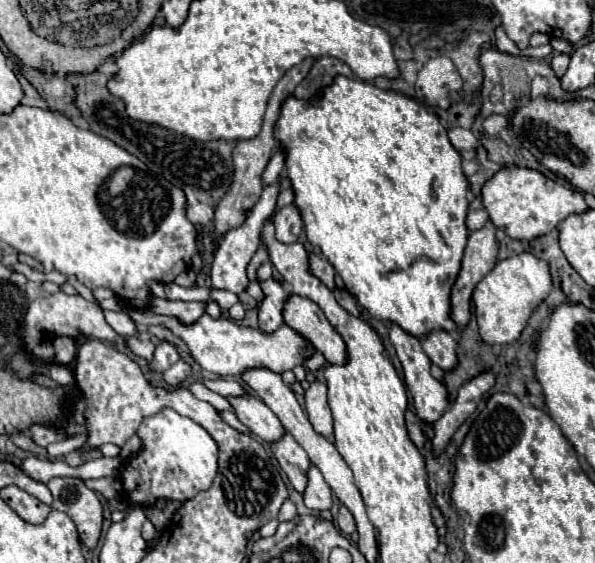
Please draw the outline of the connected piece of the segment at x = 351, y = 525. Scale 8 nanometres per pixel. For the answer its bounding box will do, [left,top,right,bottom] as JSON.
[337,506,355,534]

